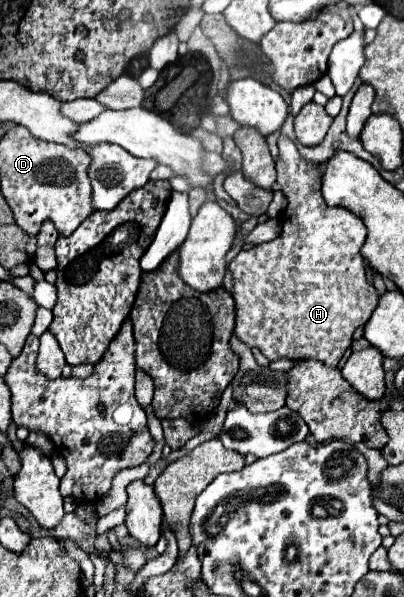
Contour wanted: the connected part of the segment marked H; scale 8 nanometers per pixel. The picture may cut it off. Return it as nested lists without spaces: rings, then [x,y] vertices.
[[[280,135],[280,159],[276,161],[276,183],[288,199],[282,215],[282,231],[276,239],[240,251],[230,271],[234,277],[232,297],[236,301],[236,327],[234,333],[248,347],[258,347],[270,361],[276,359],[316,359],[328,367],[336,367],[344,351],[352,343],[352,335],[362,327],[378,305],[378,291],[368,283],[360,247],[366,239],[366,227],[360,217],[344,207],[328,207],[320,193],[320,169],[314,163],[300,159],[294,143]]]

